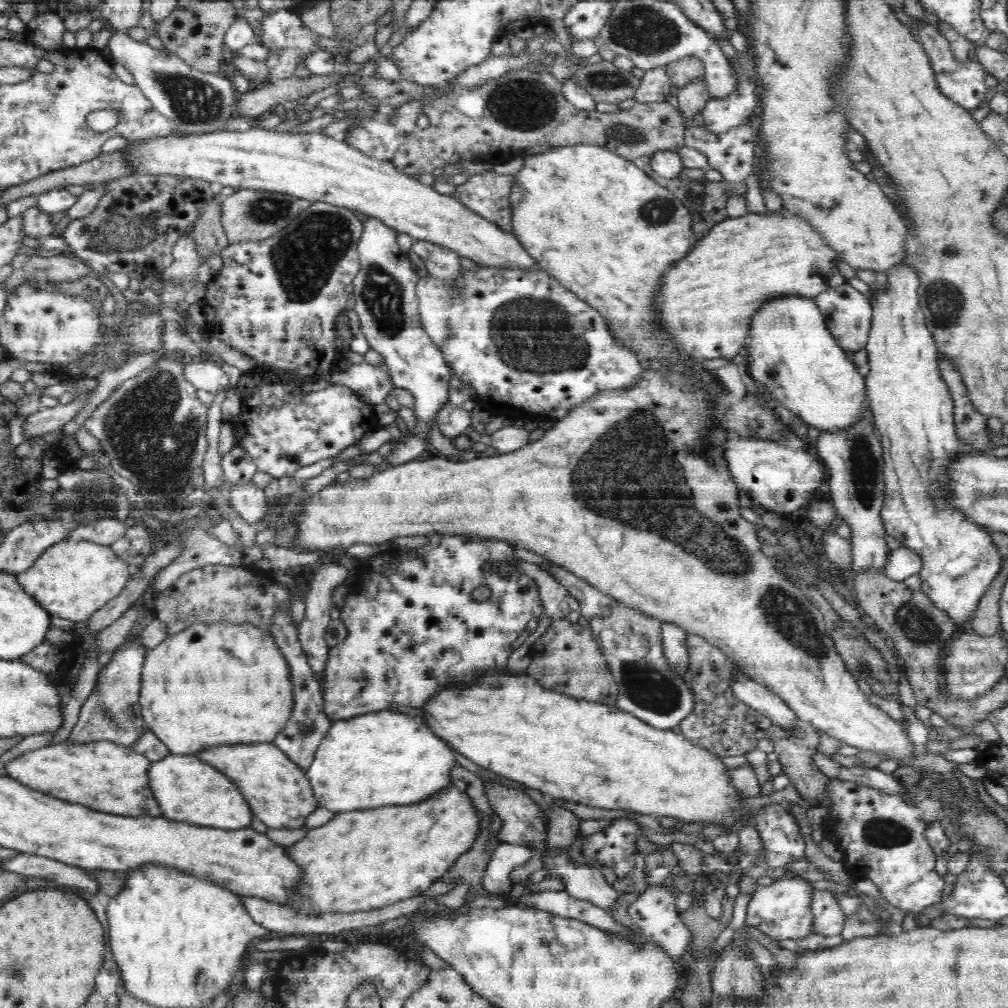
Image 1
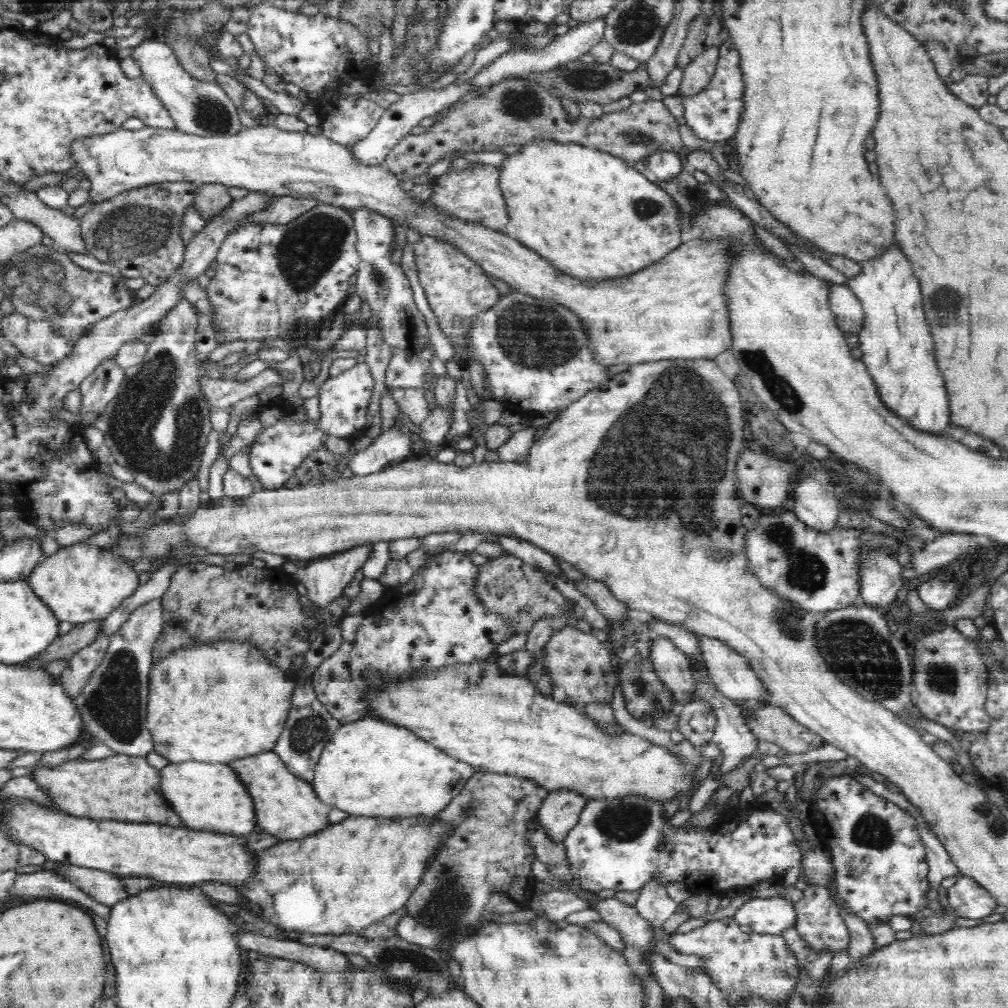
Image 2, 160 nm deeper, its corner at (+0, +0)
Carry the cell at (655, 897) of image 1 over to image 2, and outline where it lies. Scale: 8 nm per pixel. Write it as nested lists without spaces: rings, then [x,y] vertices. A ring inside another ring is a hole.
[[[733,918],[707,921],[702,926],[686,932],[668,934],[670,945],[682,954],[696,955],[700,960],[699,969],[706,975],[710,975],[712,983],[718,985],[722,994],[727,998],[728,1004],[733,1006],[741,997],[762,996],[765,1000],[774,1000],[775,1004],[785,1005],[788,996],[796,990],[801,971],[798,959],[786,945],[786,939],[782,935],[763,935],[743,929]]]

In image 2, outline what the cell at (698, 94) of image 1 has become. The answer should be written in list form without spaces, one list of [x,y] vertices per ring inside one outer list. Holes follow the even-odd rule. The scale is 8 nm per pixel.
[[[718,45],[707,48],[693,58],[684,68],[679,95],[692,96],[699,93],[714,76],[719,58]]]

